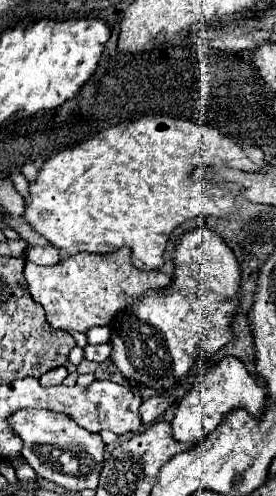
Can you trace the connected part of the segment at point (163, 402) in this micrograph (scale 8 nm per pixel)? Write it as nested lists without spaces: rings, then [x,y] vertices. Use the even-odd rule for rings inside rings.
[[[151,396],[151,398],[143,400],[143,404],[141,404],[141,420],[143,420],[143,424],[155,422],[169,406],[171,406],[171,400],[167,396]]]

